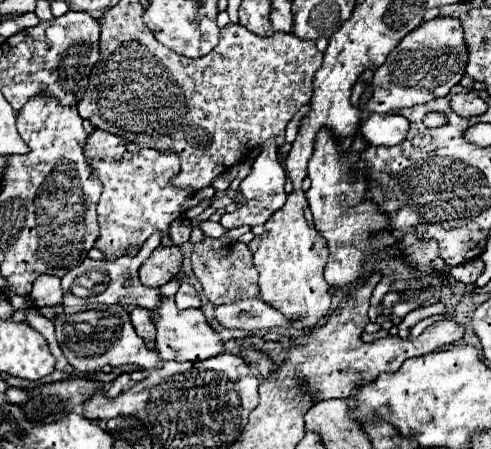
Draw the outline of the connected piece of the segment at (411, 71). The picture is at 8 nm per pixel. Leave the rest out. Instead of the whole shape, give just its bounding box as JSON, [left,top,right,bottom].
[363,17,467,113]

